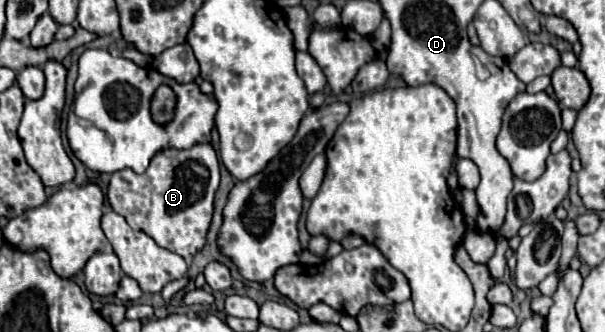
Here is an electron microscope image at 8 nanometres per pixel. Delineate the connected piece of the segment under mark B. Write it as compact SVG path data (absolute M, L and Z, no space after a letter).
M205 143L187 151L163 149L151 159L151 165L141 175L131 169L113 173L107 189L107 201L113 211L123 215L133 229L145 231L159 247L181 255L189 263L205 245L205 237L213 219L217 187L217 153L209 143Z

